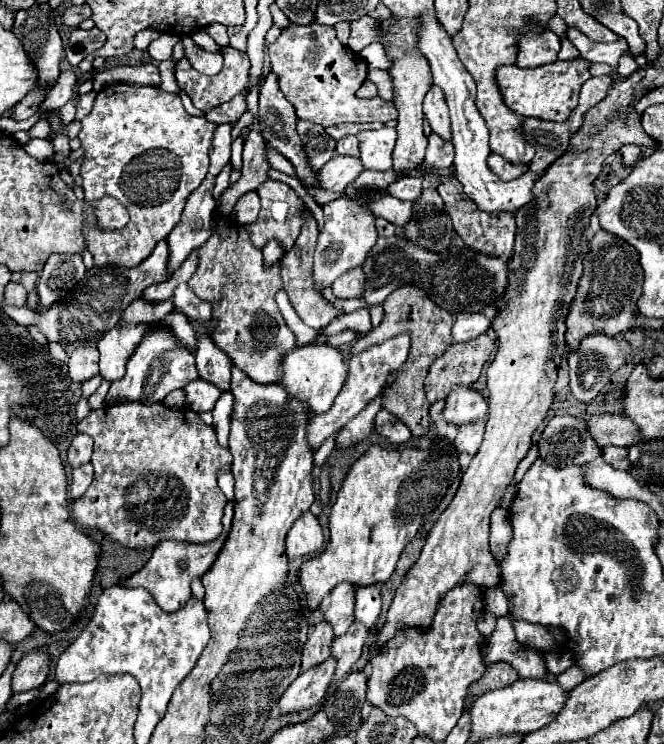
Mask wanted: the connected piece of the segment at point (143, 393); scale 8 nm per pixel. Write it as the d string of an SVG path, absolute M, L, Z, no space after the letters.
M153 324L147 328L147 334L143 334L143 342L135 346L135 354L127 360L127 372L119 382L111 382L107 400L109 402L133 402L133 400L143 400L143 402L159 402L163 400L171 390L183 388L191 380L197 380L199 372L195 366L195 356L179 342L175 342L175 334L171 328L163 324Z

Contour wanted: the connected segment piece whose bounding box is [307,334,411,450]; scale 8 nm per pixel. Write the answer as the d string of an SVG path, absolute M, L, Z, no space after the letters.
M399 334L393 336L389 340L385 340L383 344L375 344L367 350L363 350L361 354L357 354L355 358L351 358L349 362L349 372L347 372L347 382L343 384L343 390L339 390L331 410L323 412L323 414L315 414L311 412L307 418L307 442L311 446L311 450L317 450L329 436L333 436L337 430L341 430L351 418L355 418L375 396L381 394L387 378L407 360L409 354L409 334Z

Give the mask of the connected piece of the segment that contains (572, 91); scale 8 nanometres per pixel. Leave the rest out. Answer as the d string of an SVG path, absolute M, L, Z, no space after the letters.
M583 58L567 60L567 62L551 62L543 64L537 68L519 68L519 66L499 66L497 70L497 86L501 90L501 96L505 104L519 116L533 116L533 118L543 118L543 120L553 120L553 122L563 122L569 118L571 110L577 106L579 100L579 90L585 80L597 76L599 66L605 64L591 64L585 62Z

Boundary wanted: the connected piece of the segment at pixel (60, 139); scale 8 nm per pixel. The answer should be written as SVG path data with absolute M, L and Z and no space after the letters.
M59 134L53 144L55 144L55 158L53 158L53 162L59 164L61 170L65 170L65 160L67 160L67 156L69 156L69 152L71 152L71 148L69 148L69 138L67 138L65 134Z

